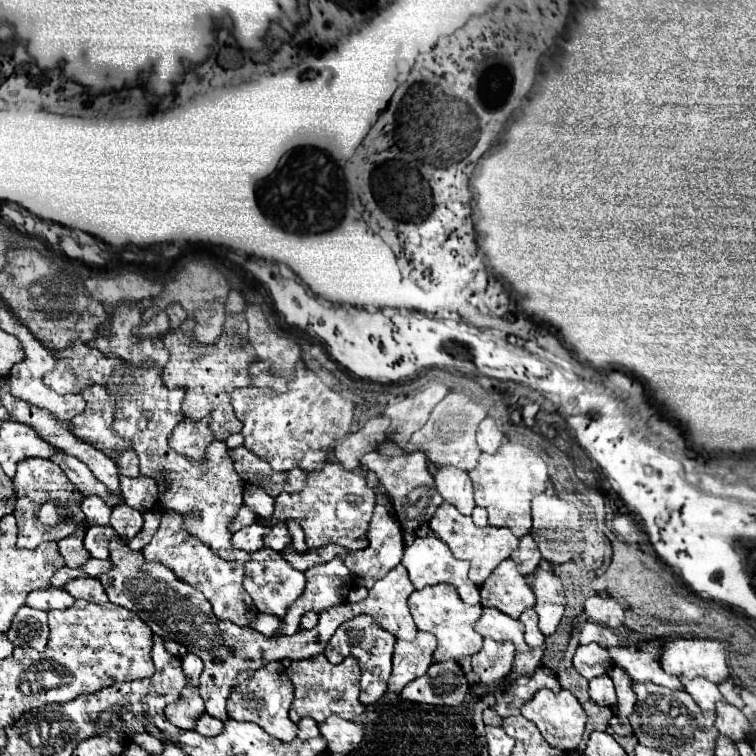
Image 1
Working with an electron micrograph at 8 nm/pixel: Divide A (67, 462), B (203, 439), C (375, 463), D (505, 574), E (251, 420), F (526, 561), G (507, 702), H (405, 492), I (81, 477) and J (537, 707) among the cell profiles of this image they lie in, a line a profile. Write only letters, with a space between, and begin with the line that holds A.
A I
B
C H
D
E
F
G
J

